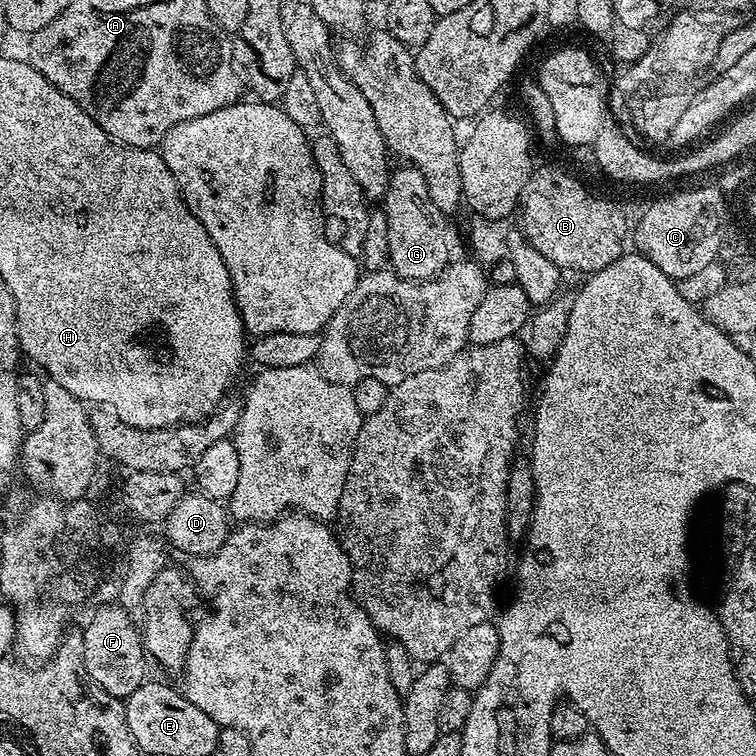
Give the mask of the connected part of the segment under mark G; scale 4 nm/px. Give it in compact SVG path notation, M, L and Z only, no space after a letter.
M411 166L393 167L384 192L382 210L390 226L391 271L408 280L434 279L450 261L448 255L448 224L446 214L430 202L426 180Z

